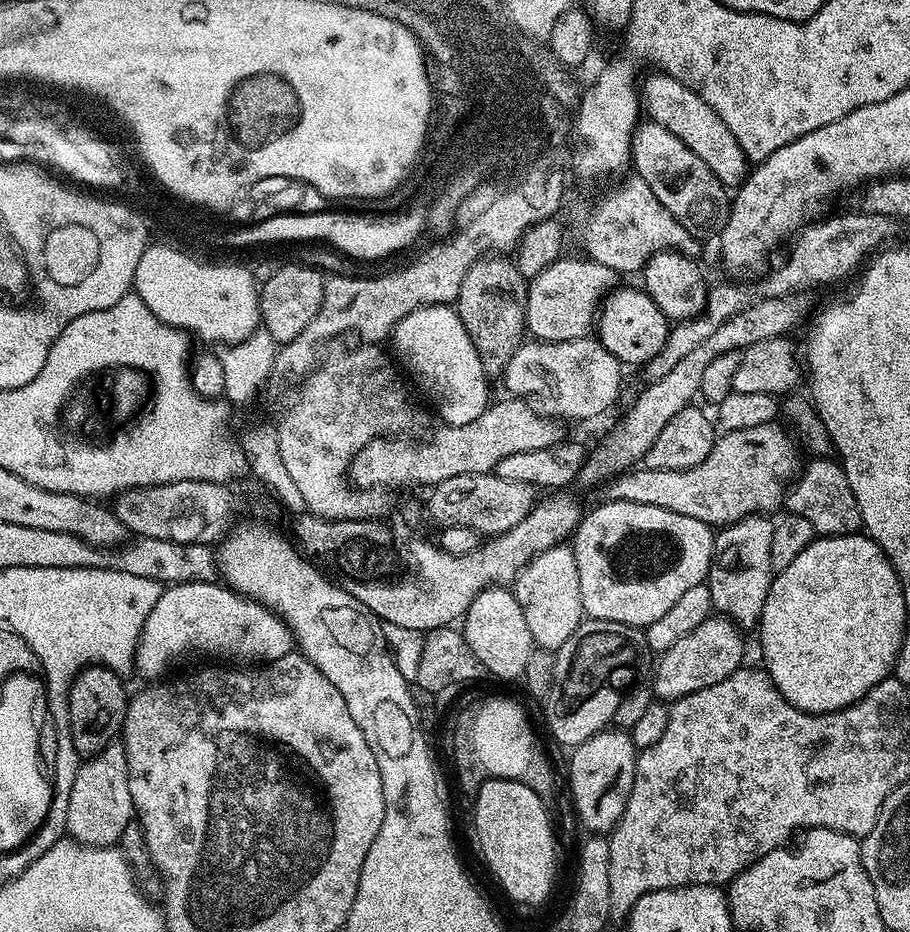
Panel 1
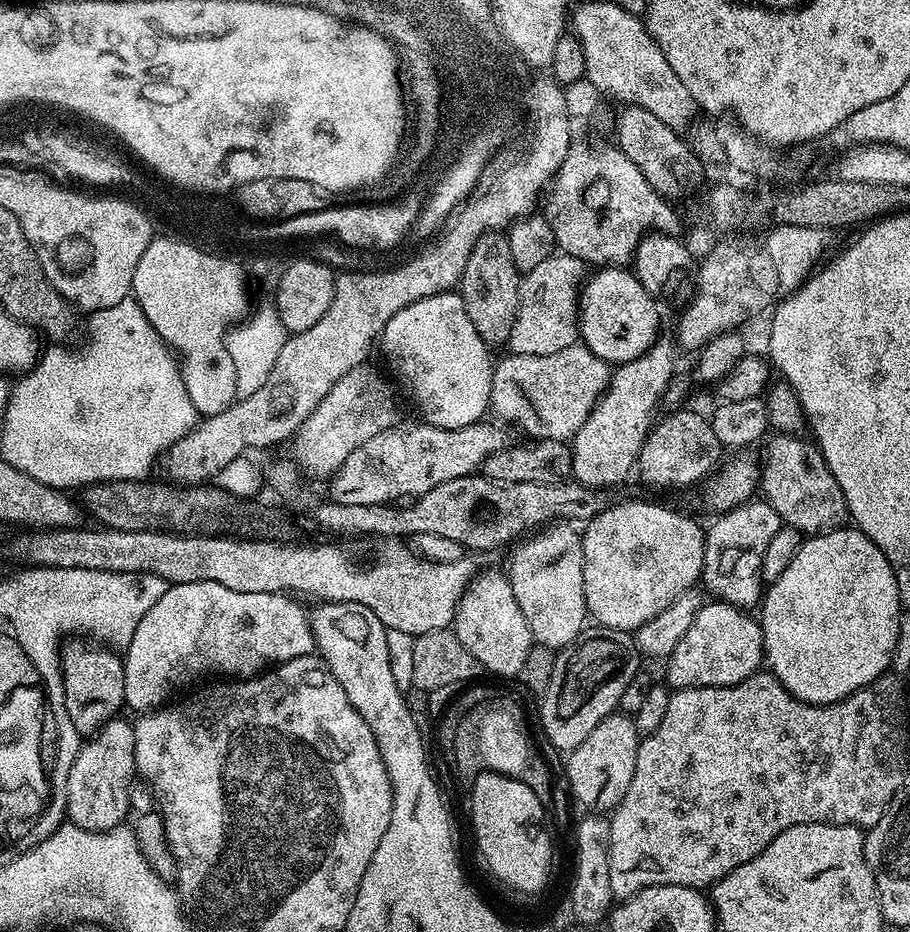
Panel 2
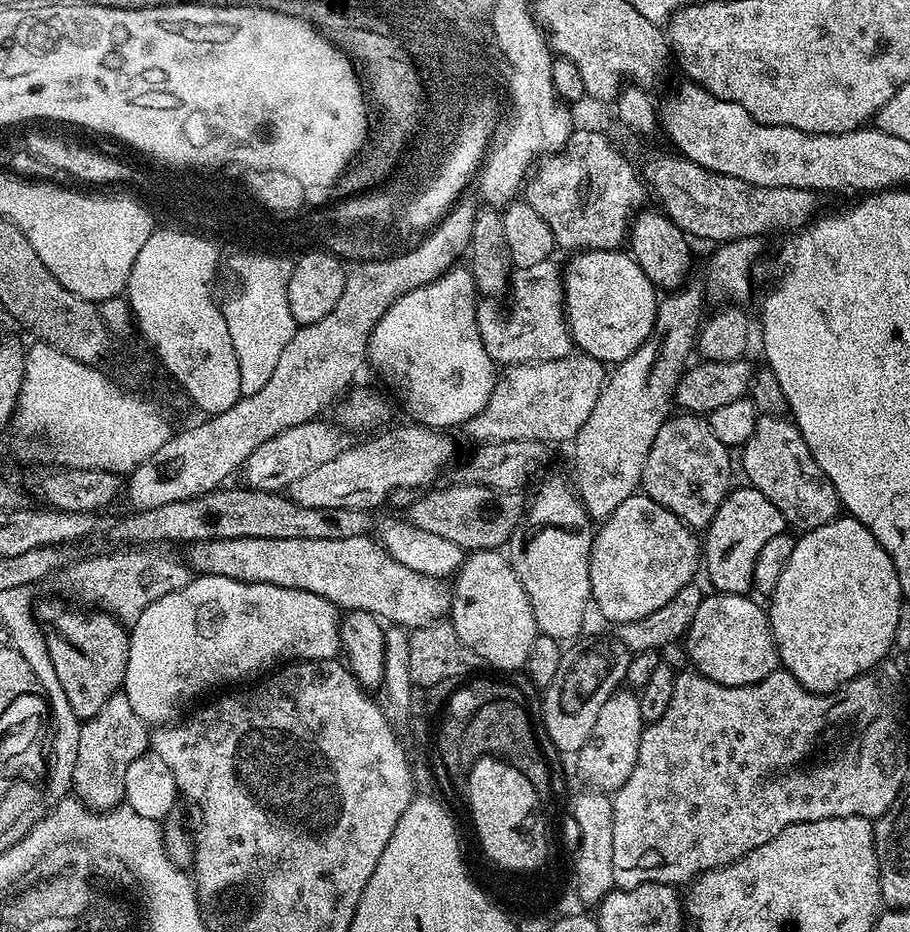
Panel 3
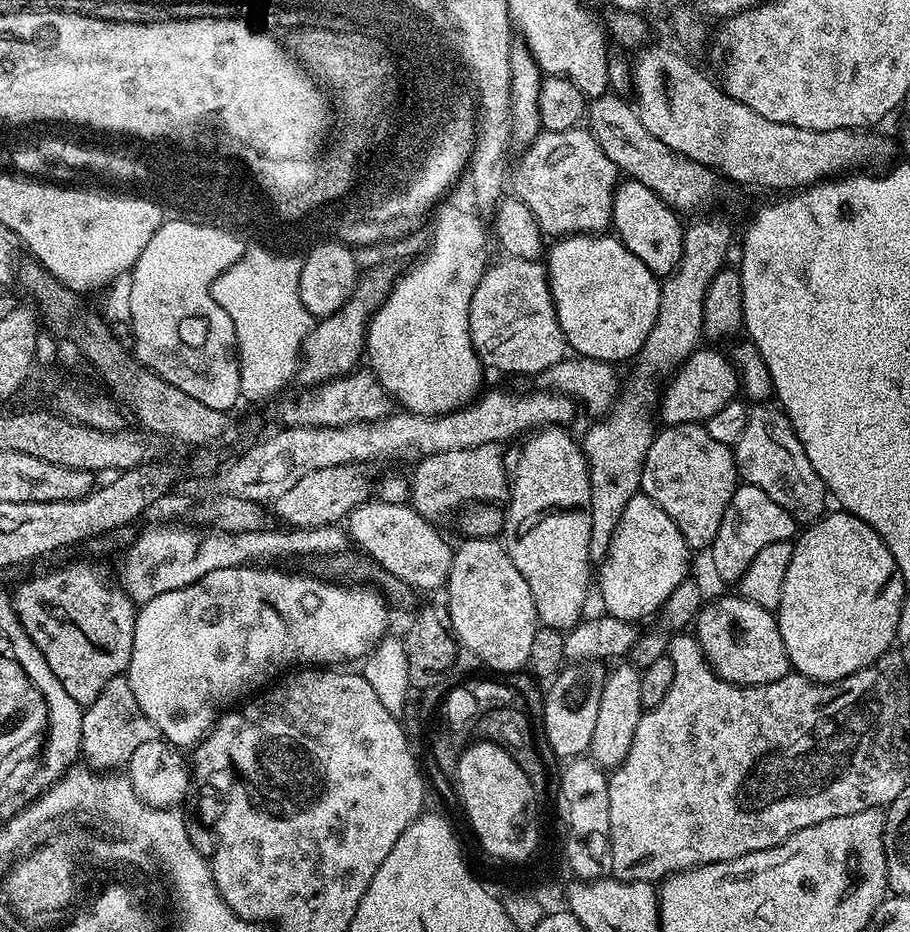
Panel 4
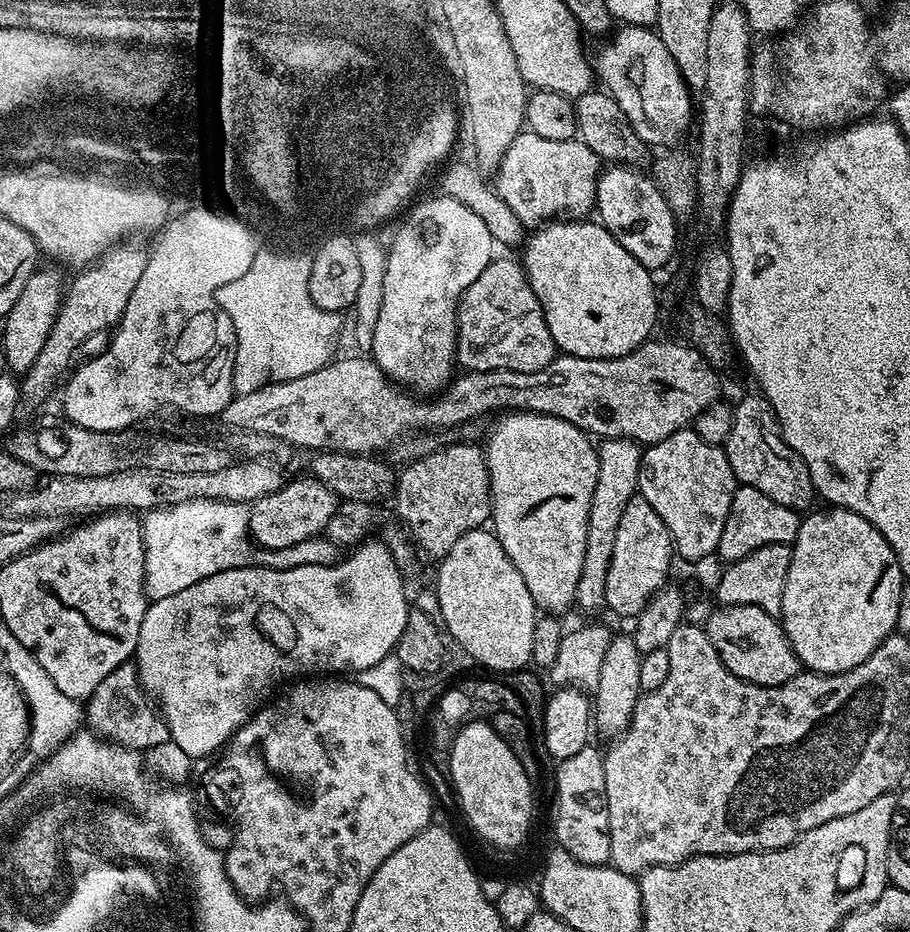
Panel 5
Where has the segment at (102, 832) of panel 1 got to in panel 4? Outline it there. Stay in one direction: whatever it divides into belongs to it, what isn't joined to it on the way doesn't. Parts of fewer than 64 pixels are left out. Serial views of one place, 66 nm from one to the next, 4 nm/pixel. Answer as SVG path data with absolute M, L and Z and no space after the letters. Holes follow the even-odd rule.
M127 675L110 678L110 682L102 686L102 694L98 694L98 698L94 698L94 702L83 709L80 716L80 733L83 759L87 767L93 770L123 769L138 746L145 745L158 736L150 718L142 714L134 698L134 690L130 690Z

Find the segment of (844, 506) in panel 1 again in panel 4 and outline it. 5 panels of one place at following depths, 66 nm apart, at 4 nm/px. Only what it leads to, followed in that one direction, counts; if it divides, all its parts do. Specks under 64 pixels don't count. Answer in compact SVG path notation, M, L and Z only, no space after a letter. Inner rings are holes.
M760 402L749 407L746 428L734 445L736 471L743 483L758 486L758 490L770 494L782 510L807 526L825 515L830 493L822 478L818 478L814 466L810 466L810 458L806 458L806 450L802 450L802 442L798 442L792 423L779 407L772 406L771 403Z

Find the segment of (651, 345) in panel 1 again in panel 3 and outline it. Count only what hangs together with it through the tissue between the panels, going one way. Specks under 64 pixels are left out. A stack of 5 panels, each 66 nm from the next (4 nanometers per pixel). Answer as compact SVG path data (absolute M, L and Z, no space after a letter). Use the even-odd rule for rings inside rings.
M580 250L575 253L576 256L569 262L568 268L563 269L564 278L564 314L568 318L568 330L572 333L572 343L585 356L593 356L595 360L603 362L608 366L615 366L621 360L630 358L630 354L634 354L634 350L638 350L638 346L642 346L642 342L646 342L646 338L650 334L650 330L654 326L654 318L656 317L656 305L658 303L657 289L653 288L650 278L646 278L646 274L642 274L642 266L638 266L638 262L624 250Z

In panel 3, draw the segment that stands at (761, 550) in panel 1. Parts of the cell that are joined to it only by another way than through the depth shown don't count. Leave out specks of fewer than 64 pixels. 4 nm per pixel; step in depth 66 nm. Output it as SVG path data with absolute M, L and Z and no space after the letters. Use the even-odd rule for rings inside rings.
M733 487L729 491L702 536L702 568L708 571L711 587L718 592L747 593L753 587L752 575L762 546L786 531L782 510L778 510L778 506L774 506L774 502L758 489L743 487Z

